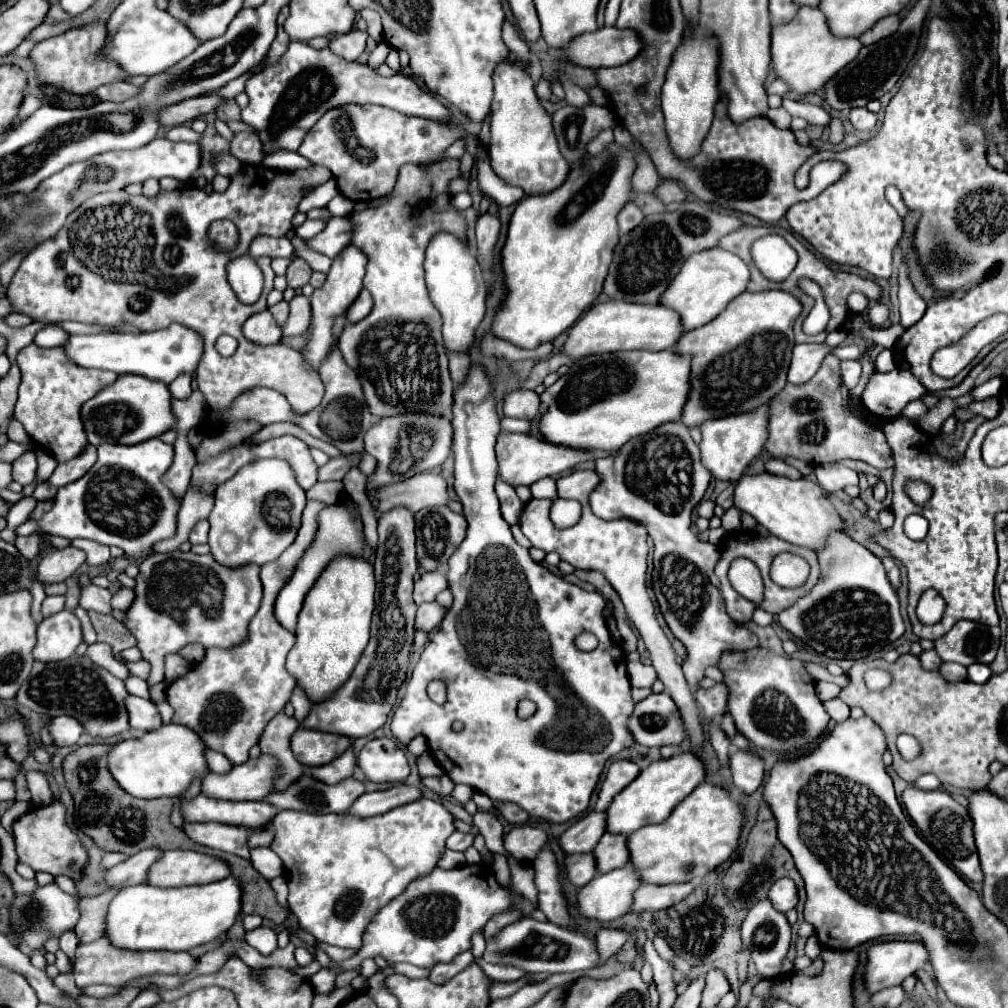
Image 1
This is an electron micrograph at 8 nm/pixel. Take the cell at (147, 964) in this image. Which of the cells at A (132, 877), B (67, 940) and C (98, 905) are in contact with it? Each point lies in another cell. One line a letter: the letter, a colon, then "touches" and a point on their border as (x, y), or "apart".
A: apart
B: touches (74, 954)
C: touches (92, 940)

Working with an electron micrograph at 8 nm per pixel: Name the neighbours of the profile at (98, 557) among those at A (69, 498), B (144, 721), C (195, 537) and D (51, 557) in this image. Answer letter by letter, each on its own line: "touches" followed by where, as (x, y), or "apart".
A: touches (92, 540)
B: apart
C: apart
D: touches (82, 550)

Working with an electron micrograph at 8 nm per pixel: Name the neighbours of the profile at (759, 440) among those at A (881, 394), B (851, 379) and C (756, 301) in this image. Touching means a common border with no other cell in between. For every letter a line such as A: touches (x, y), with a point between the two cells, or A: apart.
A: apart
B: apart
C: touches (735, 414)

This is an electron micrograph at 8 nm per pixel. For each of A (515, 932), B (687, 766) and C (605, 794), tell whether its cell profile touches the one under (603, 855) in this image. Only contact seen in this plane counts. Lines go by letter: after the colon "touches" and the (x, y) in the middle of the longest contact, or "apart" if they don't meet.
A: apart
B: touches (617, 833)
C: apart

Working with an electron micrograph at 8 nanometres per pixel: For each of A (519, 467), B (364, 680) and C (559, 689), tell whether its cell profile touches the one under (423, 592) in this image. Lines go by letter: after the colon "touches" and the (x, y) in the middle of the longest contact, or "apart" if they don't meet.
A: apart
B: touches (412, 593)
C: touches (446, 578)

